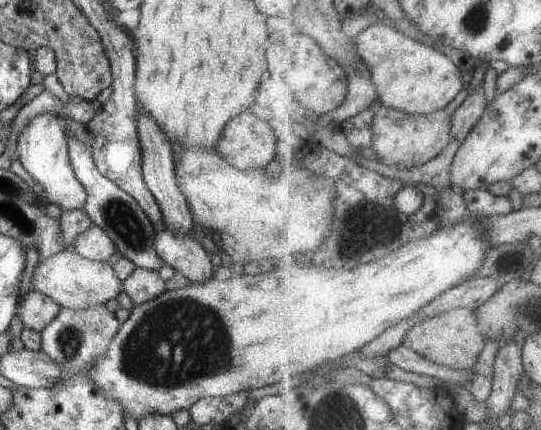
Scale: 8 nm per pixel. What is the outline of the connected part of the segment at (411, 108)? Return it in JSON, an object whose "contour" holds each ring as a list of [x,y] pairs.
{"contour":[[[386,23],[374,24],[359,35],[359,54],[368,62],[378,86],[379,101],[411,114],[431,114],[452,104],[462,90],[468,89],[467,74],[442,51],[406,34]]]}

